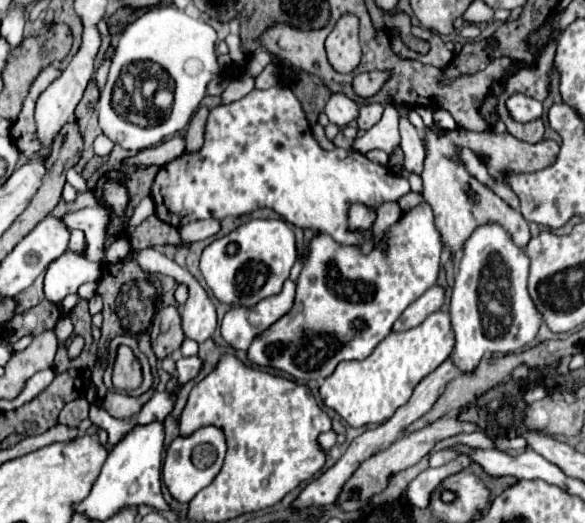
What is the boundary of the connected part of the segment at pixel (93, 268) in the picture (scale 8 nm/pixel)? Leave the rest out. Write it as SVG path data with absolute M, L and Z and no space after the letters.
M66 250L60 258L50 262L44 276L44 296L52 304L60 304L68 294L74 294L84 282L100 280L102 264L90 262L82 254Z

